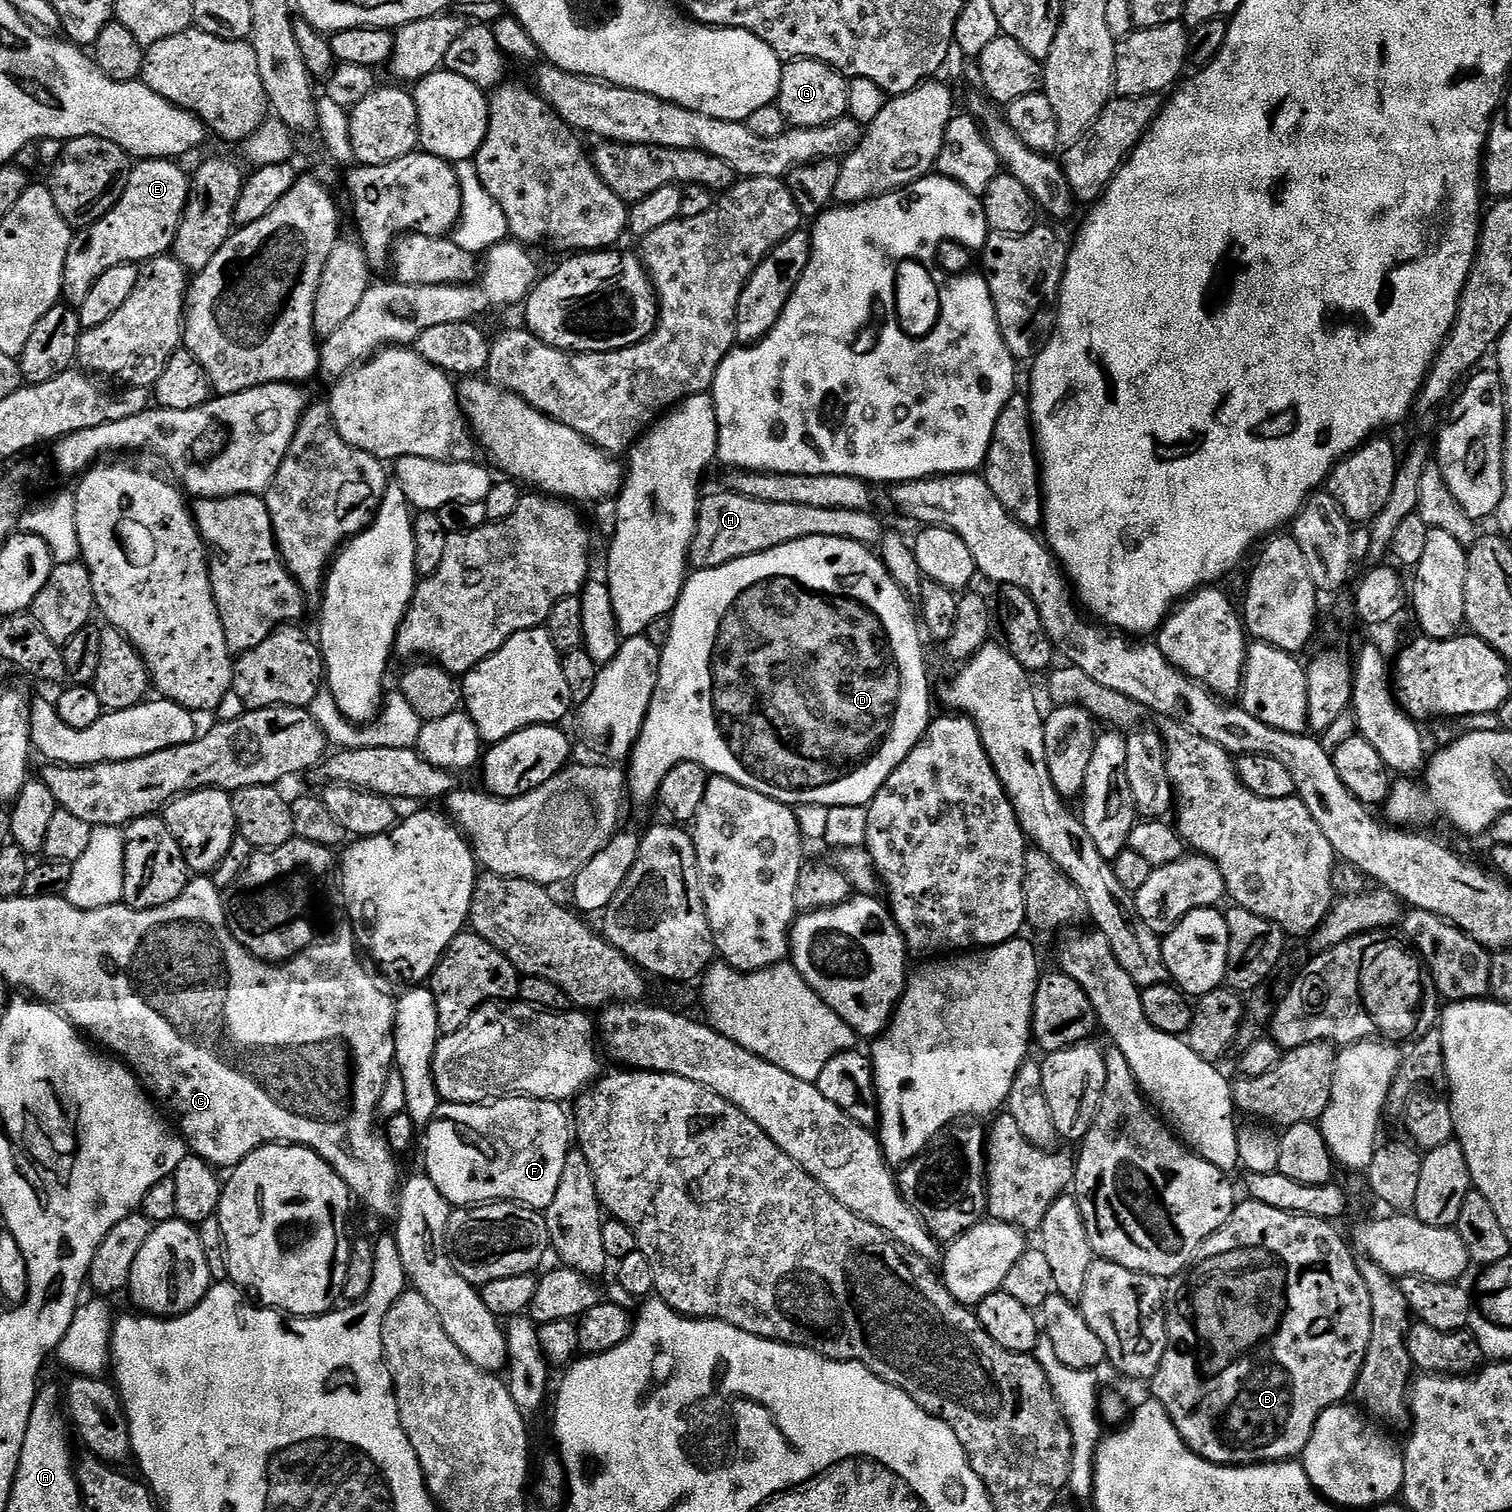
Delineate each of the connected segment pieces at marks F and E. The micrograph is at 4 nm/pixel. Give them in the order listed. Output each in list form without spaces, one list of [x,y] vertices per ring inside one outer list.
[[[505,1096],[503,1100],[494,1100],[482,1104],[445,1104],[426,1126],[428,1137],[424,1140],[424,1168],[423,1171],[438,1186],[438,1190],[448,1199],[448,1203],[457,1209],[467,1204],[484,1204],[487,1200],[513,1200],[516,1206],[523,1206],[528,1210],[547,1210],[550,1202],[554,1202],[554,1193],[558,1190],[558,1182],[562,1182],[562,1169],[566,1166],[566,1154],[574,1144],[574,1128],[570,1123],[570,1116],[564,1113],[565,1105],[555,1100],[537,1100],[534,1096]]]
[[[171,159],[140,160],[133,167],[126,190],[122,198],[114,207],[98,222],[94,222],[89,228],[79,229],[72,237],[72,245],[66,254],[66,266],[64,267],[64,291],[63,299],[69,305],[79,306],[86,302],[86,294],[90,294],[94,282],[106,274],[106,270],[114,270],[114,266],[123,264],[143,265],[155,256],[165,255],[171,249],[176,240],[180,219],[184,217],[184,207],[188,201],[190,191],[190,176],[179,168],[179,163]]]

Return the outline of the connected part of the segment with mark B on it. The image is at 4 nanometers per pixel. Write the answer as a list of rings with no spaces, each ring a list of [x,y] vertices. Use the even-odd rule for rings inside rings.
[[[1244,1198],[1237,1203],[1226,1226],[1222,1226],[1199,1248],[1187,1269],[1167,1281],[1168,1341],[1166,1354],[1162,1354],[1162,1362],[1150,1381],[1151,1395],[1168,1411],[1188,1449],[1197,1452],[1203,1460],[1229,1466],[1295,1461],[1303,1457],[1310,1434],[1314,1434],[1314,1426],[1321,1414],[1330,1406],[1345,1403],[1353,1395],[1366,1350],[1370,1346],[1372,1303],[1361,1265],[1356,1265],[1352,1257],[1353,1249],[1350,1244],[1348,1249],[1347,1242],[1340,1237],[1336,1227],[1330,1220],[1301,1216],[1299,1212],[1274,1210],[1274,1206]]]

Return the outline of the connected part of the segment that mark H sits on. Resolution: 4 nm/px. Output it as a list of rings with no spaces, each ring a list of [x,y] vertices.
[[[725,490],[716,492],[713,496],[705,495],[702,507],[696,521],[696,533],[692,539],[692,545],[688,548],[688,558],[693,569],[717,568],[726,566],[738,558],[753,556],[759,552],[770,550],[774,546],[782,546],[786,542],[794,542],[798,538],[810,538],[811,536],[845,536],[859,544],[875,545],[876,520],[871,511],[842,510],[841,508],[823,508],[822,506],[786,506],[774,502],[762,502],[749,496],[742,496],[739,492]]]

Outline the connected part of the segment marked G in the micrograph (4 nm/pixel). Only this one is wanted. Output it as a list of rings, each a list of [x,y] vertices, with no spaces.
[[[789,60],[783,65],[778,107],[793,128],[817,128],[848,116],[848,80],[820,60]]]

